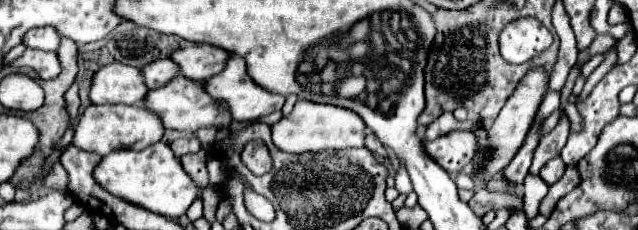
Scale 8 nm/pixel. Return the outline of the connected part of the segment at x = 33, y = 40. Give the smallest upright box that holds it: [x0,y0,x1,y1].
[22,26,60,50]

